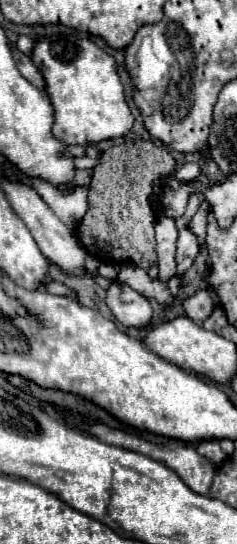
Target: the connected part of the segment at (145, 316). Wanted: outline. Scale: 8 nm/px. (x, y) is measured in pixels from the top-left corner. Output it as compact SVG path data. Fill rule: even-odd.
M119 282L111 284L107 290L105 302L107 302L109 310L113 312L113 316L123 326L143 328L153 318L153 308L151 308L149 300L125 284L119 284Z

